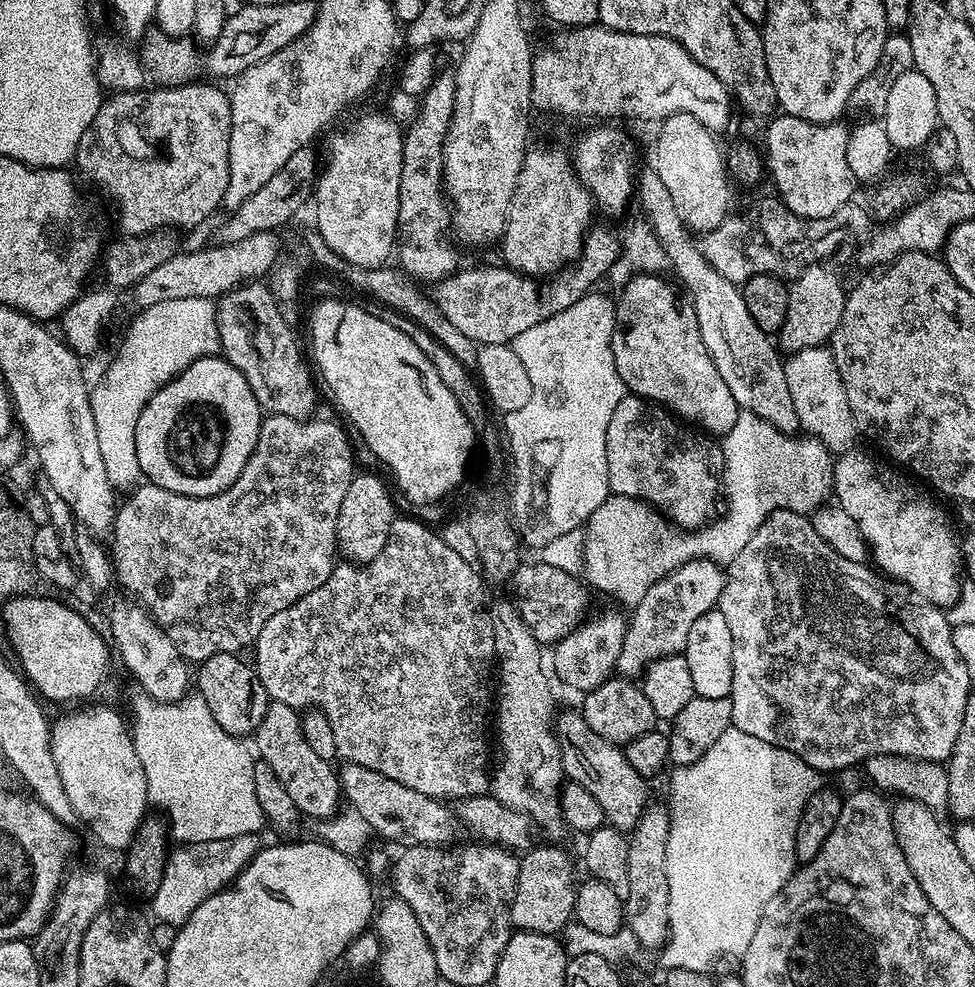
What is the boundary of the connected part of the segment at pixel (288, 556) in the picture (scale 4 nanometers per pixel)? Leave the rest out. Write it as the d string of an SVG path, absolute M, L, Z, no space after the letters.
M274 412L263 417L260 426L260 437L256 443L254 454L242 474L225 492L213 496L187 496L166 490L151 482L144 482L135 489L134 495L118 508L114 525L114 539L110 544L110 555L114 569L114 580L121 584L132 596L137 596L139 603L150 613L153 620L174 642L185 661L200 660L206 662L214 658L214 654L227 652L243 653L243 648L251 649L260 637L262 626L274 618L274 614L284 612L294 606L306 594L318 590L330 578L330 574L338 563L338 514L342 510L342 502L346 498L346 490L350 486L354 469L352 469L352 444L348 436L332 420L316 420L317 418L301 418L287 416L285 412Z

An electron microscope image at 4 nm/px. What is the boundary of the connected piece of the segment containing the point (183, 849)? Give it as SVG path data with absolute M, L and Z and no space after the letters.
M239 836L218 842L198 842L177 847L177 852L175 849L168 859L161 885L150 897L151 915L156 915L155 919L162 924L179 926L186 923L196 913L198 906L202 906L216 892L227 888L255 859L258 853L256 842L256 836Z

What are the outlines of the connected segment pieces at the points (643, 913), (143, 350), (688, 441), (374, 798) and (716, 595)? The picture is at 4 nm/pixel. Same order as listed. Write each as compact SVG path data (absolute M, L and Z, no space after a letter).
M653 803L642 814L628 842L630 894L626 901L626 926L644 950L660 950L668 942L670 882L666 882L666 842L670 824L667 807L663 803Z
M174 298L158 302L143 309L140 317L128 328L128 337L120 348L120 357L108 368L100 384L100 396L93 403L94 418L98 426L98 446L102 450L102 462L106 462L106 474L110 474L112 487L117 490L135 489L142 480L142 464L138 459L137 428L140 416L160 388L180 376L196 360L204 356L215 356L221 351L220 327L217 324L218 304L215 299Z
M625 394L610 416L608 427L608 486L617 496L644 500L667 514L679 527L695 530L704 527L717 515L716 503L722 500L722 477L726 452L711 435L693 430L663 406L657 406L642 396Z
M345 763L342 768L342 796L350 803L351 811L357 812L369 829L374 830L384 840L393 840L400 844L401 849L417 848L439 848L441 846L452 846L462 833L462 825L453 809L447 803L435 800L432 796L418 794L418 790L410 790L410 786L402 786L402 782L394 782L394 778L386 778L386 774L378 774L378 770L366 770L366 766Z
M691 560L654 582L646 592L646 598L631 609L616 672L624 678L640 678L658 658L681 655L694 621L719 605L725 579L725 569L715 560Z

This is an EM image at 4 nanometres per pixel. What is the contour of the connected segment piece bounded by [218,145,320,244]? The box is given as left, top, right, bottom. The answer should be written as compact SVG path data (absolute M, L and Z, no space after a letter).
M308 145L300 147L286 160L286 165L278 170L261 189L256 190L242 205L231 211L228 218L218 230L219 241L223 244L233 244L242 241L254 233L273 231L278 226L292 219L315 191L316 177L320 169L320 158L317 158L315 147Z

